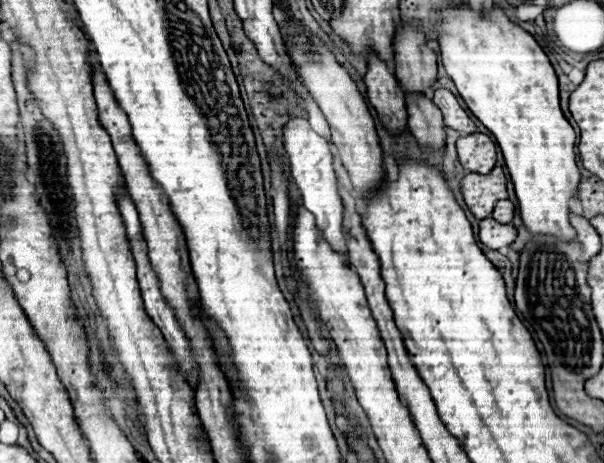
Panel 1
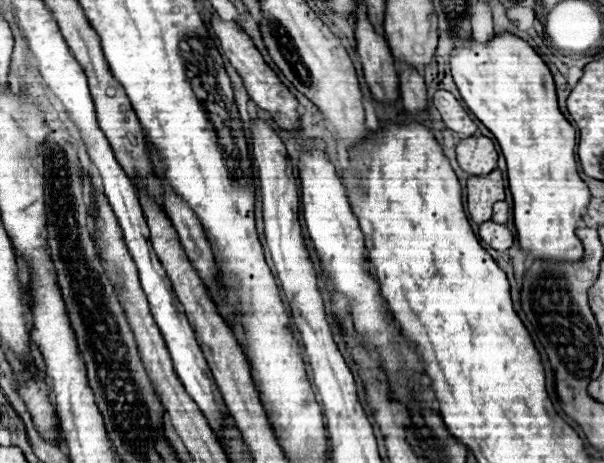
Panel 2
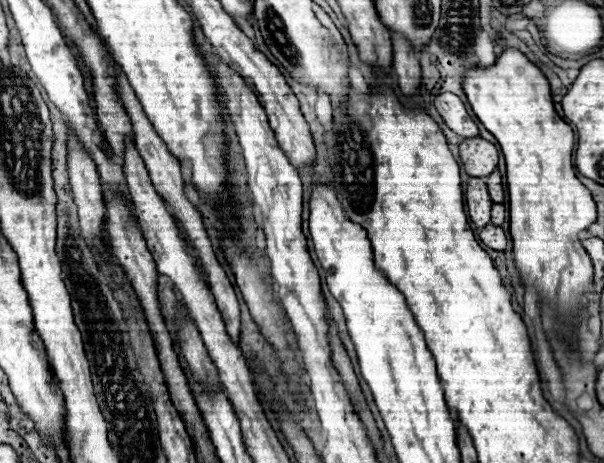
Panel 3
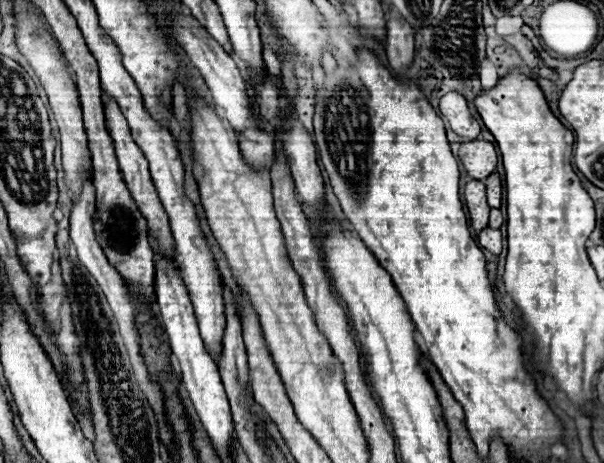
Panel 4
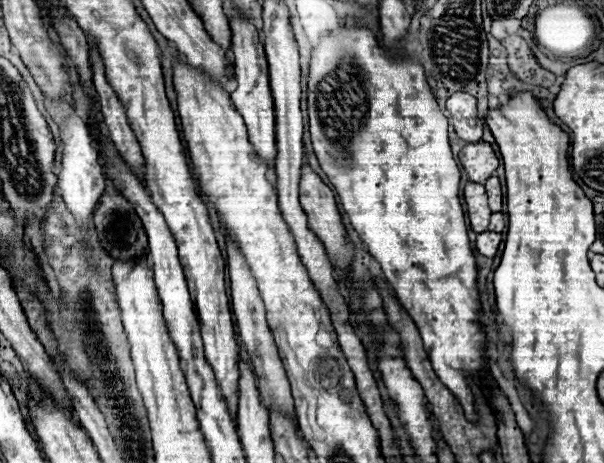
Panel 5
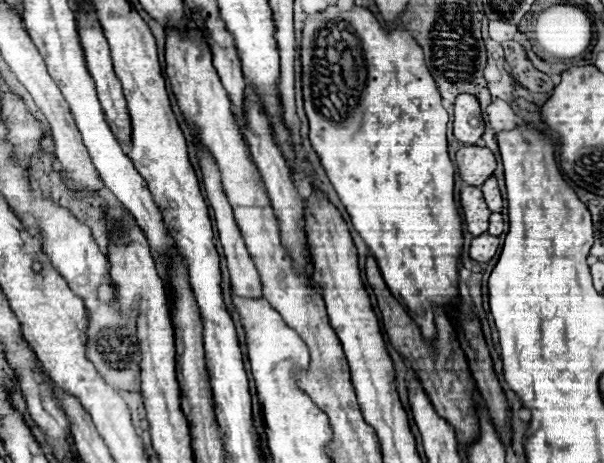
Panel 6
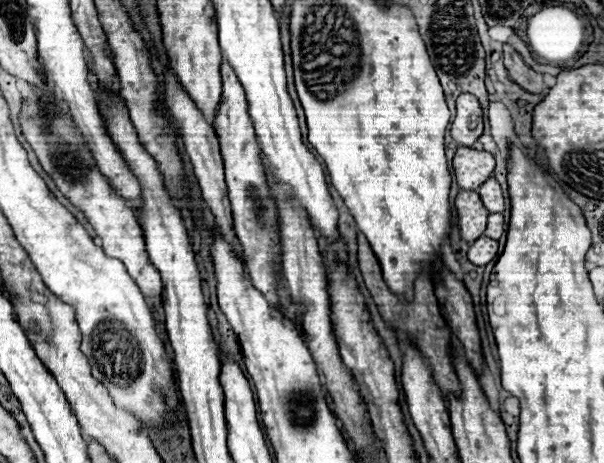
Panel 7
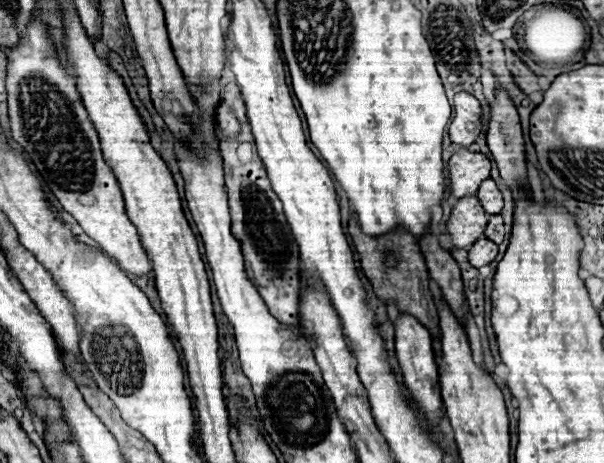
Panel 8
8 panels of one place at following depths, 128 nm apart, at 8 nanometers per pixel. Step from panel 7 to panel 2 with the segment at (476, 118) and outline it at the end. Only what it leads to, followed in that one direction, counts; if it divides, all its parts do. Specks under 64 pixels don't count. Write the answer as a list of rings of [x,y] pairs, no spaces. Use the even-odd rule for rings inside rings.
[[[438,90],[434,94],[434,106],[442,114],[442,120],[444,120],[446,128],[462,134],[462,138],[468,138],[468,136],[476,134],[478,126],[472,122],[468,112],[462,108],[462,104],[450,92]]]

